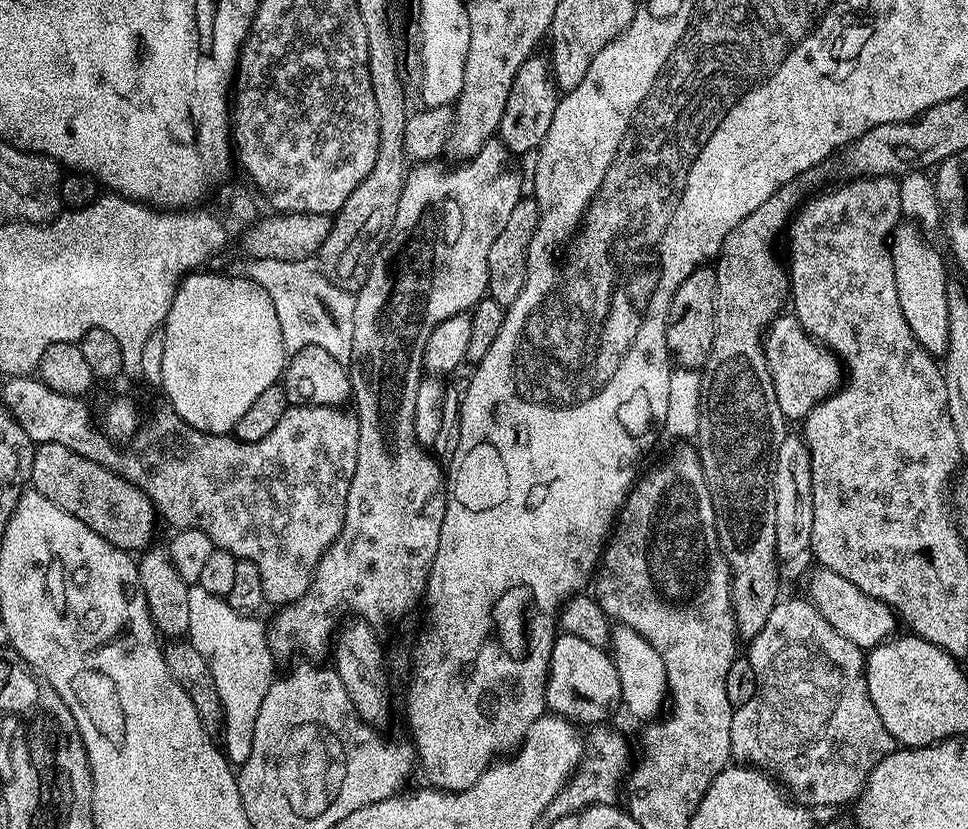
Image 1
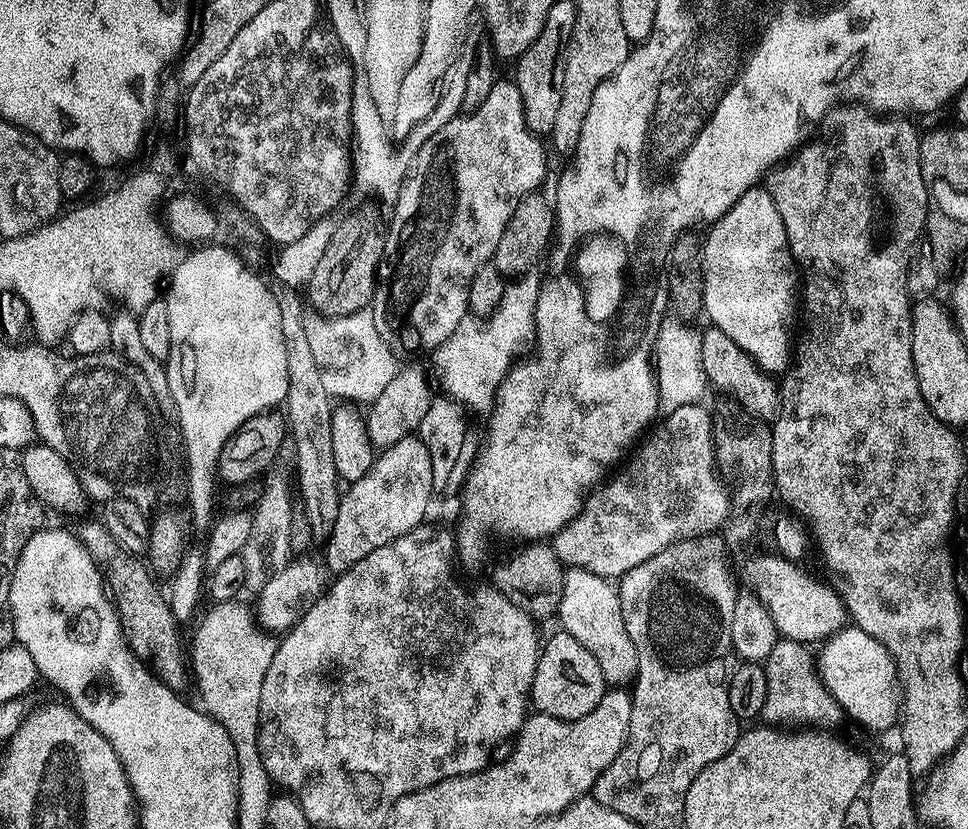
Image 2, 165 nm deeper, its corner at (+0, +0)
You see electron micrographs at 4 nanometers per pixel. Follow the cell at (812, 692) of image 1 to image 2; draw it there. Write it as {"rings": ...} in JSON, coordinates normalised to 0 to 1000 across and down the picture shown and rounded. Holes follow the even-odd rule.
{"rings":[[[803,771],[800,784],[788,797],[791,808],[791,847],[785,864],[793,876],[820,875],[823,879],[860,881],[870,860],[866,847],[855,836],[855,830],[847,818],[844,797],[832,778],[819,772]]]}

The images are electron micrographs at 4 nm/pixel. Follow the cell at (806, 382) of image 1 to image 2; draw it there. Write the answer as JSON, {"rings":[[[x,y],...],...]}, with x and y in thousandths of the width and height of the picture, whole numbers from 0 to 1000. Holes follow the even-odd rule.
{"rings":[[[731,393],[725,400],[725,439],[731,454],[732,464],[753,468],[764,491],[773,493],[786,507],[799,508],[806,501],[806,464],[792,448],[763,420],[746,398]]]}

